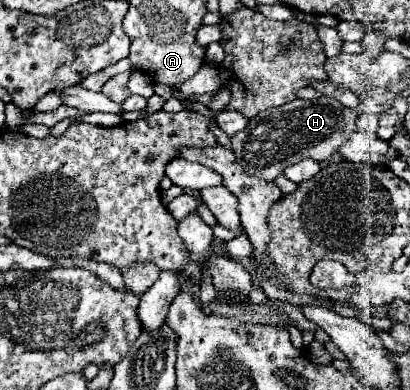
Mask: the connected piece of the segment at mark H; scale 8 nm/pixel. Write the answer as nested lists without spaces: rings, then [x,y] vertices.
[[[322,96],[318,100],[292,100],[280,108],[270,108],[258,112],[258,116],[248,120],[246,130],[232,138],[232,148],[238,164],[250,176],[264,180],[274,180],[290,164],[304,158],[316,162],[328,160],[342,142],[346,142],[356,130],[356,114],[342,106],[338,100]]]

